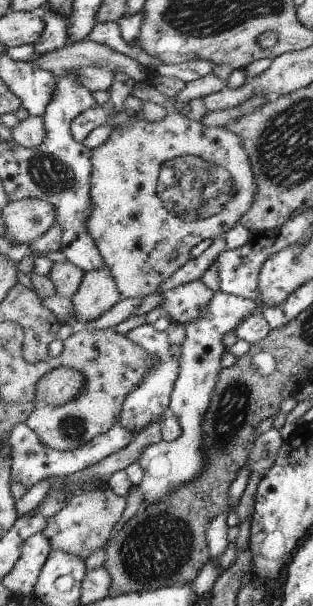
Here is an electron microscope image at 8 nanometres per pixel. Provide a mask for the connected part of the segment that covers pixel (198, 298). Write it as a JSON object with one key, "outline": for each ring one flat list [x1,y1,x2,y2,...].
{"outline":[[203,280,183,283,162,293,163,300,158,309,169,320,171,326,187,326,187,322,199,318,216,292,207,288]]}

